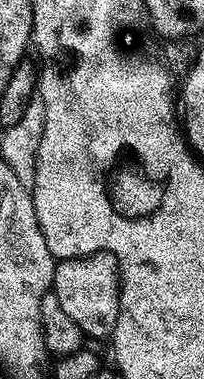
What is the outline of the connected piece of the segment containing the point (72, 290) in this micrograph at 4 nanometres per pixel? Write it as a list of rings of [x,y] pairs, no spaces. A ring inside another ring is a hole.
[[[99,251],[95,255],[84,255],[78,259],[58,260],[51,285],[57,301],[61,301],[61,309],[65,309],[65,314],[73,321],[77,321],[77,325],[88,340],[106,340],[115,330],[115,322],[121,313],[119,310],[121,280],[119,263],[115,256],[107,251]]]

